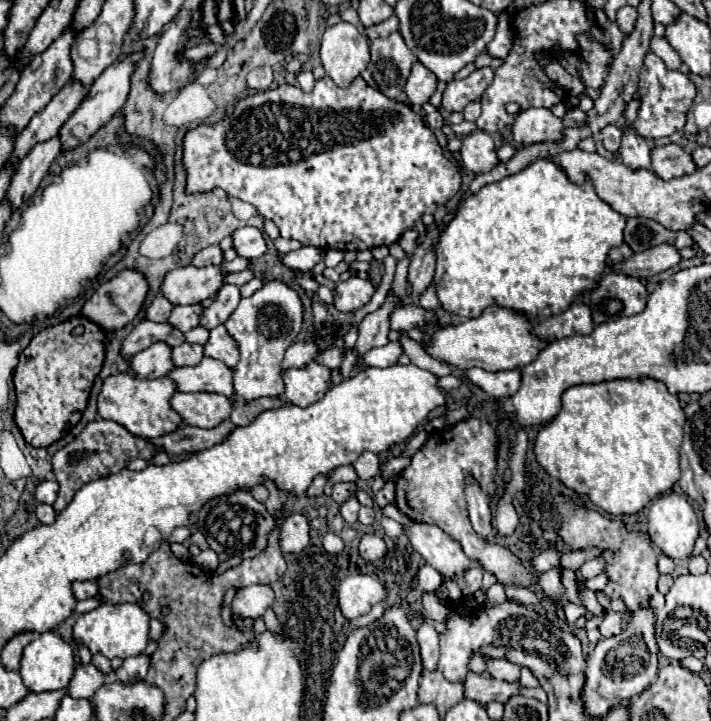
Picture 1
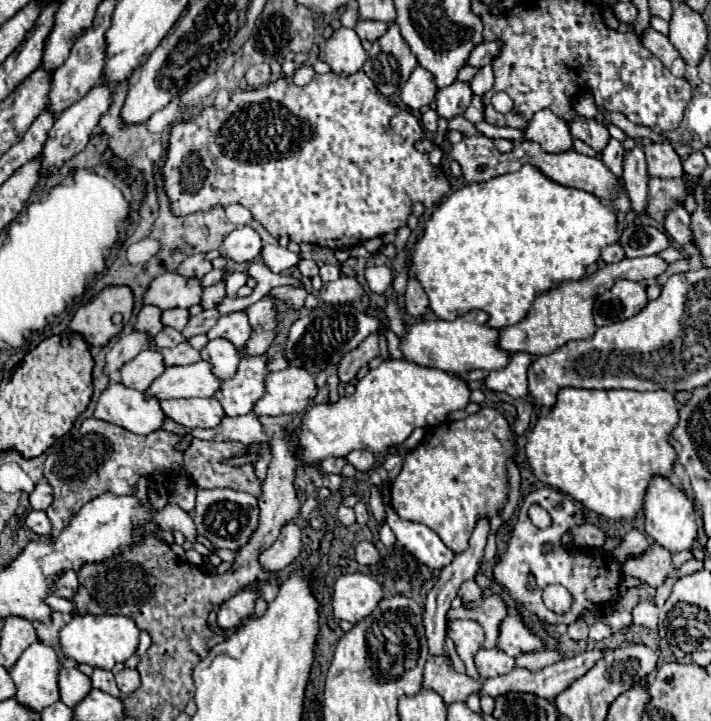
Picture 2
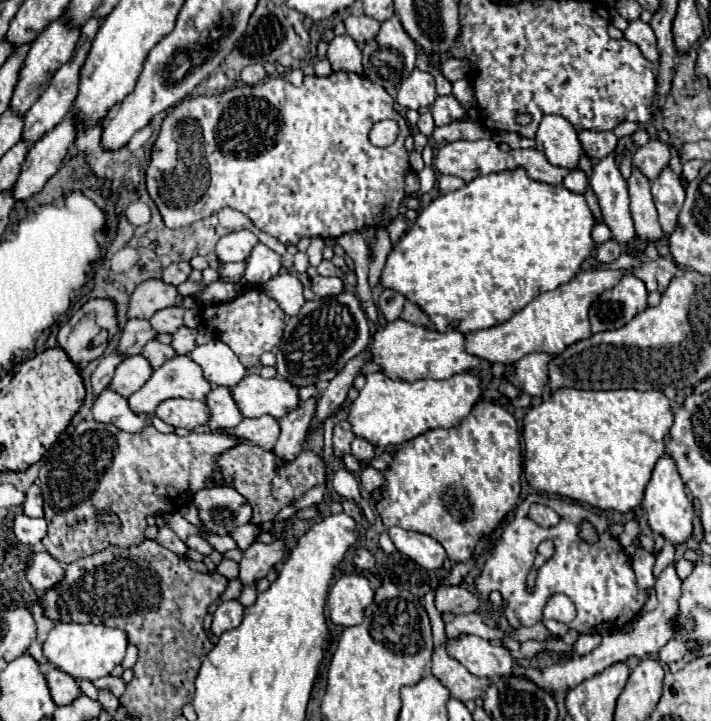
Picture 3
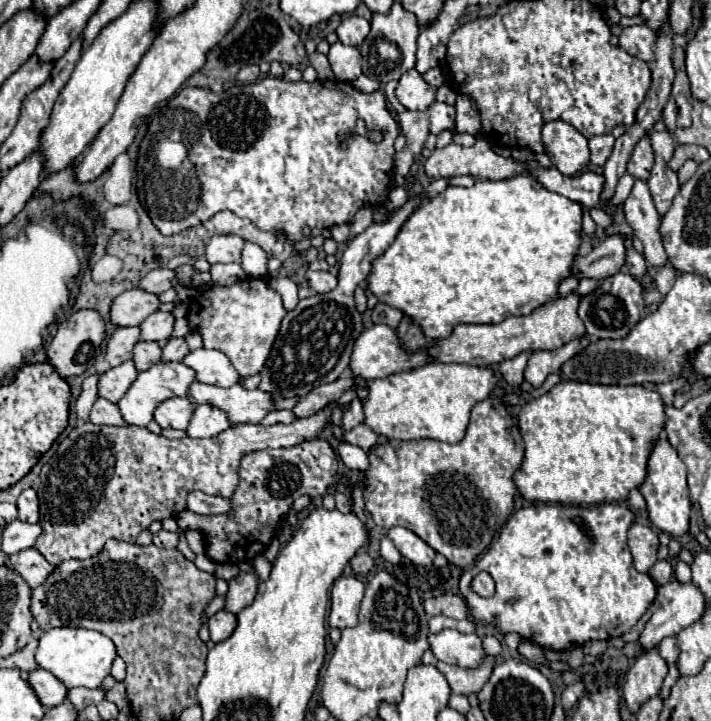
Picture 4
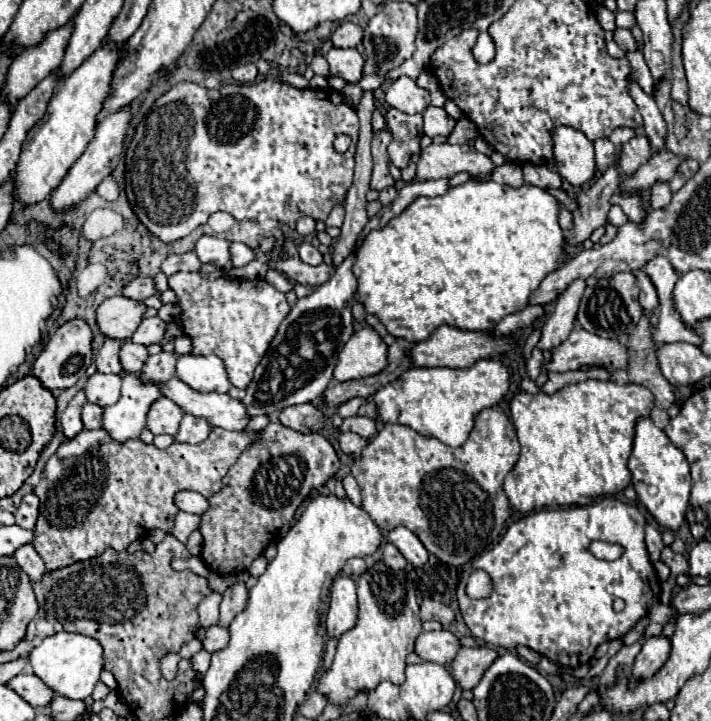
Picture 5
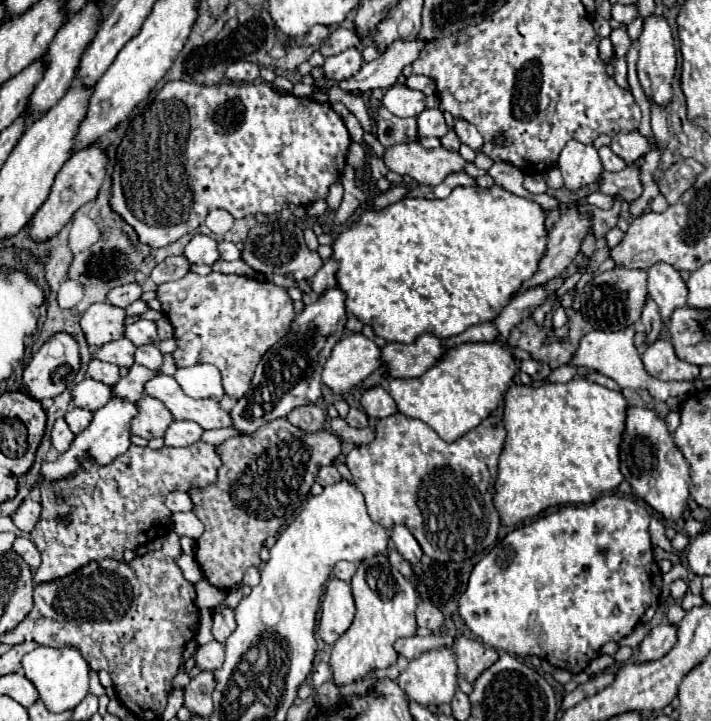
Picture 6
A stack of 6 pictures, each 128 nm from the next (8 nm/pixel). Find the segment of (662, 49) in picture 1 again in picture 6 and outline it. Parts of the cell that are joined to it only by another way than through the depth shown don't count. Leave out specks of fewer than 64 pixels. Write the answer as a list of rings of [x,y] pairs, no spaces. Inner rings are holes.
[[[618,28],[618,30],[614,30],[612,34],[610,34],[610,40],[612,40],[612,46],[614,46],[614,52],[618,54],[618,56],[624,56],[626,52],[628,52],[628,48],[630,48],[630,38],[628,38],[628,34],[626,34],[626,30],[622,30],[622,28]]]

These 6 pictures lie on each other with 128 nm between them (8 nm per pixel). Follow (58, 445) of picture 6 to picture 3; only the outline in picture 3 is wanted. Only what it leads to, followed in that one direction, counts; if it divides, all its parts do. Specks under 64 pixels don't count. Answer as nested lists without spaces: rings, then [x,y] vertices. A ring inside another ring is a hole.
[[[110,354],[106,358],[100,360],[98,368],[92,372],[92,378],[90,378],[90,384],[92,384],[92,394],[98,396],[102,390],[108,388],[110,384],[110,378],[114,374],[114,368],[124,360],[124,356],[118,356],[118,354]]]

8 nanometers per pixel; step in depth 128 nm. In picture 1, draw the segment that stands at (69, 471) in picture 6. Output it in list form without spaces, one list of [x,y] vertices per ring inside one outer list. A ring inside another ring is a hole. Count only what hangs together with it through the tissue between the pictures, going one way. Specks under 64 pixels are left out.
[[[204,358],[196,366],[174,368],[168,374],[178,392],[214,392],[226,398],[232,396],[232,370],[220,360]]]

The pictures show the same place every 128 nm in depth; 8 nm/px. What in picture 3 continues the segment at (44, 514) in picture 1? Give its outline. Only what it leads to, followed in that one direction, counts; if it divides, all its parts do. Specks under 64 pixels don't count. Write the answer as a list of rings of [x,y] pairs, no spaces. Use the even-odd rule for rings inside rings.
[[[20,514],[20,516],[16,516],[12,530],[14,530],[18,544],[34,546],[46,536],[46,520],[44,518],[28,518],[28,516]]]

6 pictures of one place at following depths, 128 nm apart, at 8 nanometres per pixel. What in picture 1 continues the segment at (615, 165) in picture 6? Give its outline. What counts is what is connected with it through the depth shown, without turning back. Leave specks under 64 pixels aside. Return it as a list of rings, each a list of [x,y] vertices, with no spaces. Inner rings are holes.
[[[570,108],[570,110],[566,112],[566,116],[564,116],[562,122],[564,122],[566,128],[580,128],[580,126],[588,124],[588,116],[586,116],[586,112],[582,112],[580,108]]]

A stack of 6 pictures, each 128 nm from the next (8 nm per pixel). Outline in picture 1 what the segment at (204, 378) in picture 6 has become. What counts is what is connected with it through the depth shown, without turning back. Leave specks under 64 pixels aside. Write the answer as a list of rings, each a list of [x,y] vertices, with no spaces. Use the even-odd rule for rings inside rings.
[[[224,326],[210,330],[210,338],[204,344],[204,356],[220,360],[228,368],[234,368],[240,358],[240,354],[236,352],[236,342],[232,340],[232,336],[228,336],[228,330]]]

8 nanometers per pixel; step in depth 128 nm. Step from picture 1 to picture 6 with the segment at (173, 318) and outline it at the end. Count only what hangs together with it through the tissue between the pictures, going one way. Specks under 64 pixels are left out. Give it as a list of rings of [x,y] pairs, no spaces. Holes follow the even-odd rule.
[[[136,320],[130,326],[126,326],[124,336],[134,344],[134,346],[144,346],[156,342],[156,324],[150,320]]]

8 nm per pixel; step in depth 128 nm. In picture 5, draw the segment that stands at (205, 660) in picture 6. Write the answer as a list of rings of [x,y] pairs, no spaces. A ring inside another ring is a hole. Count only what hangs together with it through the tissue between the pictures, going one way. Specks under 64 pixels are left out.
[[[210,626],[206,630],[206,638],[202,642],[204,650],[214,654],[218,650],[224,650],[228,646],[228,628],[220,628],[220,626]]]

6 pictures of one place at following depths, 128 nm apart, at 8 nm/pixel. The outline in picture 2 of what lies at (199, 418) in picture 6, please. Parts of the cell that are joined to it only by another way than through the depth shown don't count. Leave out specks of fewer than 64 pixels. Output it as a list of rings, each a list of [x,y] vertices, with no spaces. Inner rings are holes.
[[[286,368],[270,372],[264,380],[266,392],[254,404],[256,416],[282,416],[304,412],[310,400],[316,396],[314,376],[304,368]]]

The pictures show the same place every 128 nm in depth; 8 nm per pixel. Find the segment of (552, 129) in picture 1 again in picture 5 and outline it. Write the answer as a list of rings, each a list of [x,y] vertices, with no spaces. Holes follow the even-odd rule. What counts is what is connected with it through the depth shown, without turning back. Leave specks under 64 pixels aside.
[[[556,128],[552,134],[554,138],[554,160],[556,160],[556,170],[562,176],[562,180],[568,180],[572,186],[584,186],[590,182],[596,174],[596,162],[594,162],[594,146],[592,142],[578,130],[574,128]]]

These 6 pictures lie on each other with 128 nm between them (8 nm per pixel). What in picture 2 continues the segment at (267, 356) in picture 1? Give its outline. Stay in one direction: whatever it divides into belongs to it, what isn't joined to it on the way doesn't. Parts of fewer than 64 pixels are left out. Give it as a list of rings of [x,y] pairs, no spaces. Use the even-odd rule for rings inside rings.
[[[234,312],[234,314],[228,314],[228,316],[222,316],[216,326],[206,334],[210,340],[214,336],[222,336],[226,340],[230,340],[238,352],[242,350],[242,346],[248,342],[250,338],[250,326],[248,326],[248,318],[244,312]],[[242,352],[240,356],[242,360],[236,376],[222,382],[222,388],[218,392],[224,414],[230,418],[252,412],[252,404],[264,394],[264,376],[268,374],[266,356],[244,358]]]

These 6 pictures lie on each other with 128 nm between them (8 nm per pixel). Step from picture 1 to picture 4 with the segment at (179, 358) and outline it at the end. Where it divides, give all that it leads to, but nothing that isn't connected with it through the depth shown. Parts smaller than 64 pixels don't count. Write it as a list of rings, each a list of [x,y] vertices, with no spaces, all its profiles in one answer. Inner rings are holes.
[[[138,342],[132,350],[132,360],[138,372],[148,370],[152,364],[160,362],[160,346],[156,342]]]

